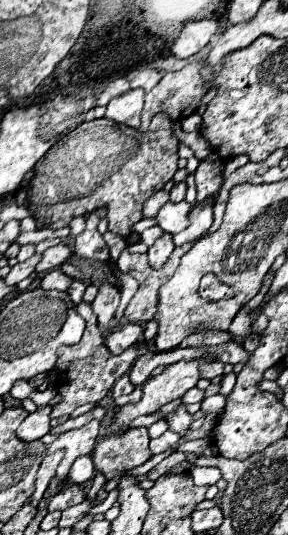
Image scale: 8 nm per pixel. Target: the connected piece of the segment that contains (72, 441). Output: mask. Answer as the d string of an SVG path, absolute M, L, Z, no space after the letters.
M90 421L88 425L80 427L80 429L72 429L62 433L50 447L48 451L56 451L56 449L64 449L66 455L62 459L62 463L58 465L58 477L66 477L74 459L80 455L90 455L96 443L96 437L100 433L100 421Z

